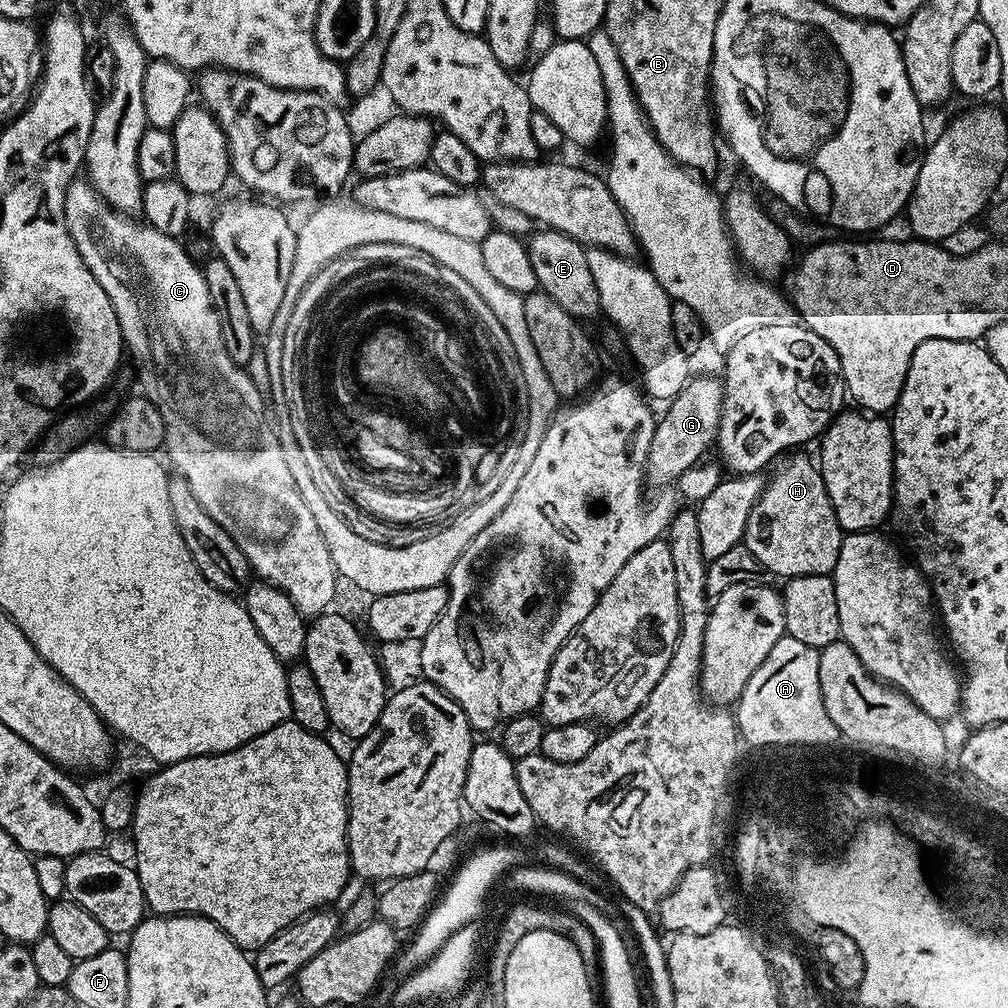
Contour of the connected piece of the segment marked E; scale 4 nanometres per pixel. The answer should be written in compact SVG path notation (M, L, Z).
M536 230L527 237L526 245L530 254L530 262L534 265L534 274L538 274L539 291L545 296L554 298L562 310L566 310L577 321L592 320L601 315L598 290L586 262L585 245L579 244L561 232Z

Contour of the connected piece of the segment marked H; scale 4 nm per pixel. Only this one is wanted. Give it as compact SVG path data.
M800 454L789 455L789 460L772 477L767 477L760 501L756 503L754 510L750 510L742 543L773 577L826 576L836 569L838 550L845 533L834 514L834 506L830 502L830 494L824 485L817 461L813 457L811 460L808 456L796 455Z

